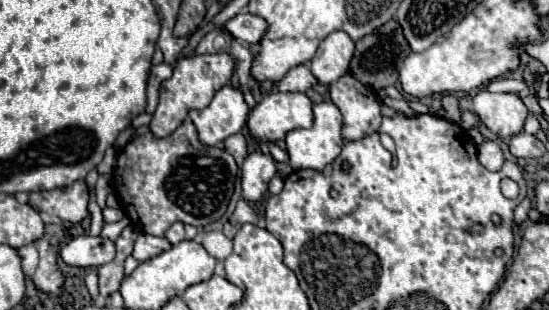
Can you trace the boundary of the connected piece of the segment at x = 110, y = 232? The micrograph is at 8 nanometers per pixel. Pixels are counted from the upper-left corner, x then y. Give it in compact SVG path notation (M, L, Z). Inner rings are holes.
M124 217L122 221L118 221L118 223L110 223L110 225L104 225L102 227L102 233L100 233L100 237L106 237L106 239L110 239L110 241L114 241L118 235L120 235L120 231L128 225L130 221Z

